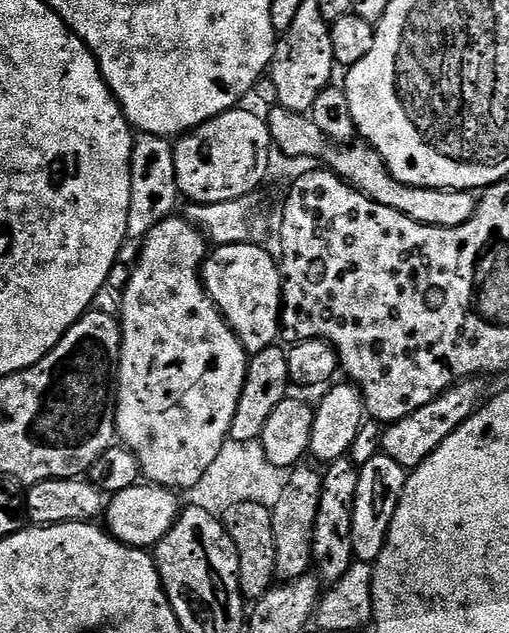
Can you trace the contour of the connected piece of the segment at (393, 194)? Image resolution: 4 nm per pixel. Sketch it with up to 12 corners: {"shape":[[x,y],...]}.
{"shape":[[278,106],[271,142],[330,171],[389,210],[452,228],[480,201],[461,188],[393,178],[366,143],[336,144],[310,115]]}

